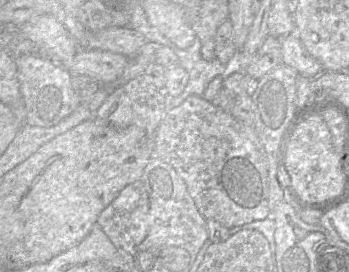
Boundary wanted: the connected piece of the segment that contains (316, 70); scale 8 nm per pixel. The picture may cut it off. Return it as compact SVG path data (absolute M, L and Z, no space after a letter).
M295 30L292 34L287 35L280 39L281 52L282 52L282 65L293 68L299 75L307 76L309 78L315 78L325 71L322 64L313 58L305 49L302 42L299 39L298 32Z

